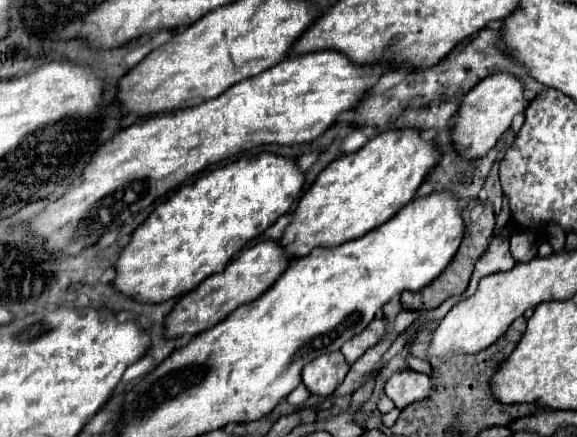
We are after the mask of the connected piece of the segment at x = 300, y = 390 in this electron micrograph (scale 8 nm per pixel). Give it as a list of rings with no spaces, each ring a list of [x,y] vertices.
[[[301,383],[296,389],[294,389],[287,397],[287,401],[294,405],[296,408],[299,408],[304,405],[306,400],[310,397],[310,392],[307,388]]]

